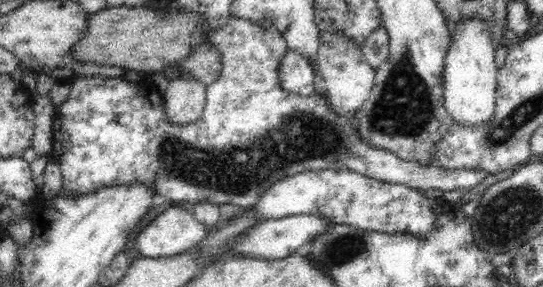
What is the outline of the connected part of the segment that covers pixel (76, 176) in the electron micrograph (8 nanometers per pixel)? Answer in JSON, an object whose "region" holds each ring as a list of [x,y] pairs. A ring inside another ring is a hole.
{"region":[[[230,17],[229,20],[218,31],[214,31],[208,37],[208,44],[214,46],[222,58],[222,71],[218,73],[218,77],[207,86],[206,89],[206,105],[202,115],[193,122],[190,122],[188,127],[176,127],[172,122],[166,118],[164,111],[165,100],[160,94],[160,90],[156,88],[151,81],[150,75],[143,75],[141,82],[128,82],[122,78],[105,78],[100,76],[86,76],[69,80],[71,86],[68,97],[64,100],[61,107],[55,111],[53,135],[54,145],[51,152],[52,159],[54,159],[61,168],[62,185],[64,192],[73,191],[81,195],[92,193],[97,189],[109,185],[131,184],[132,182],[150,182],[154,184],[159,200],[170,200],[174,203],[212,203],[214,205],[234,204],[242,207],[254,207],[254,205],[262,198],[262,194],[274,183],[282,179],[297,175],[304,171],[322,171],[332,169],[333,171],[340,171],[346,169],[352,173],[358,173],[371,179],[378,179],[378,182],[397,183],[410,186],[421,191],[427,189],[440,189],[443,191],[452,191],[453,189],[469,190],[478,183],[482,182],[489,174],[483,170],[455,170],[444,171],[437,166],[423,166],[414,161],[403,161],[390,151],[383,151],[376,147],[371,147],[365,143],[364,139],[359,135],[358,130],[352,125],[352,117],[348,114],[339,113],[333,109],[330,100],[318,96],[314,93],[309,96],[302,97],[301,95],[290,93],[282,86],[278,80],[278,67],[283,55],[288,51],[286,46],[286,38],[278,32],[277,28],[272,25],[263,27],[256,22]]]}

